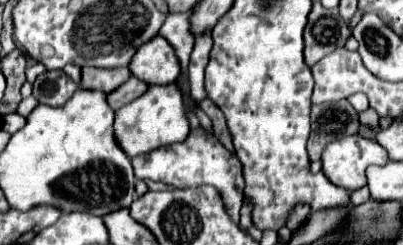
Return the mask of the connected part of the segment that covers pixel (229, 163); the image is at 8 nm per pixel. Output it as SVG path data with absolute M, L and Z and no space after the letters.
M198 126L190 130L188 138L184 142L176 142L170 146L162 146L150 154L142 154L132 160L136 178L150 178L154 182L172 184L176 188L194 188L194 186L214 186L230 214L230 218L238 224L240 222L240 208L242 208L242 192L244 192L244 178L242 178L242 166L240 160L230 154L218 138L208 132L204 126Z

